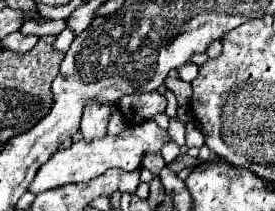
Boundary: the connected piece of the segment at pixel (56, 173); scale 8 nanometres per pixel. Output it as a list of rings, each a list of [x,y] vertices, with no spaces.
[[[155,121],[137,125],[137,127],[127,127],[121,135],[105,135],[101,139],[93,139],[93,141],[77,141],[67,149],[59,149],[45,165],[39,167],[33,183],[29,185],[31,193],[43,193],[67,183],[81,183],[81,181],[91,181],[99,175],[103,175],[107,169],[111,167],[119,167],[123,171],[135,171],[141,167],[141,155],[147,151],[161,151],[163,143],[171,141],[167,131],[161,129]]]

